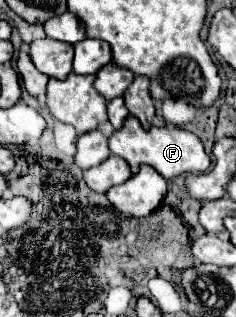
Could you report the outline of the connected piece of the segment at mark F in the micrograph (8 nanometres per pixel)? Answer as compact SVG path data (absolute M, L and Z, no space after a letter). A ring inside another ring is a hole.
M128 116L128 120L122 124L122 128L114 130L114 134L108 138L108 144L110 144L110 152L114 156L124 158L130 164L130 170L134 174L138 172L140 164L150 164L166 180L176 178L178 174L184 174L184 172L198 174L198 172L206 172L210 168L210 158L204 152L204 146L198 140L198 136L194 136L188 130L176 128L176 126L164 126L164 128L152 126L150 130L144 130L140 126L138 118L134 118L134 116Z

